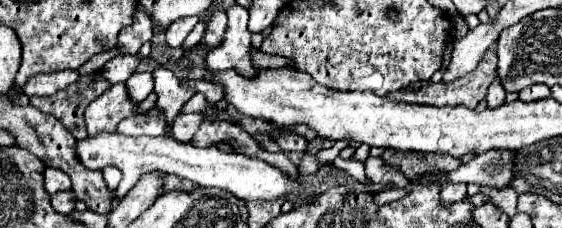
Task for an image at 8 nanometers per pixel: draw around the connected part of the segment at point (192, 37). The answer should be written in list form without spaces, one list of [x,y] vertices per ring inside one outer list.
[[[196,24],[194,30],[188,34],[188,38],[184,40],[182,48],[184,48],[184,50],[192,50],[194,46],[198,46],[200,40],[202,40],[202,36],[204,36],[204,30],[206,30],[206,24]]]

